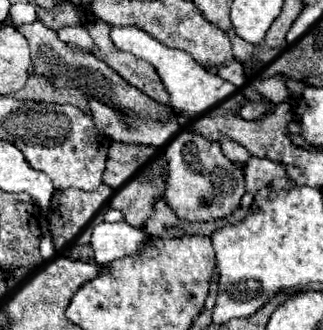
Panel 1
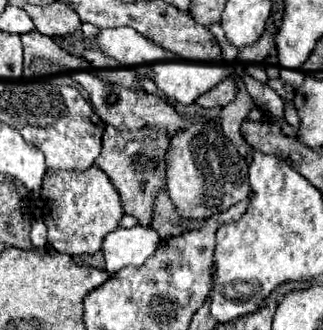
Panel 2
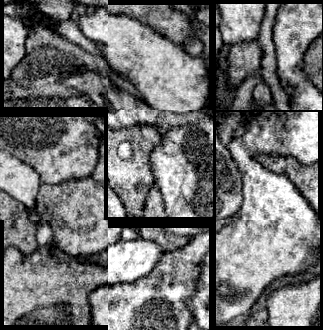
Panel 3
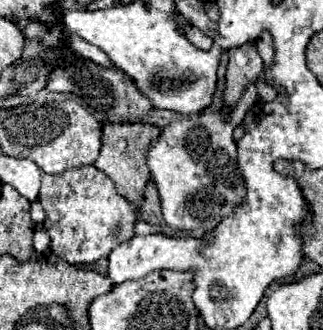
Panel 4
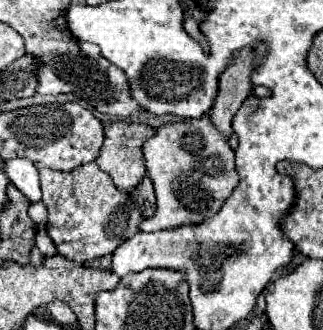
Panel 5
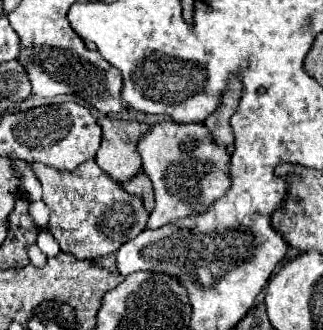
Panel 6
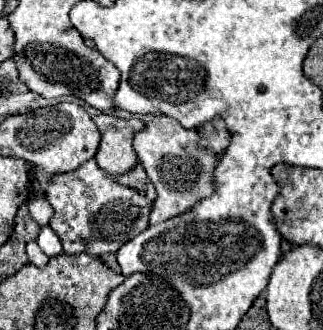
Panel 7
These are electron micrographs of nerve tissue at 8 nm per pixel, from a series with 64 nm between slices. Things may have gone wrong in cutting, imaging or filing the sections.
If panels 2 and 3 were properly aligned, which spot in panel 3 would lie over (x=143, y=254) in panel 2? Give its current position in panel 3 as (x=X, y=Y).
(x=136, y=267)

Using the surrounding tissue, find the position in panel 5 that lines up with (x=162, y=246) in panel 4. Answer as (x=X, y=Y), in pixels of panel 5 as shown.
(x=161, y=242)

